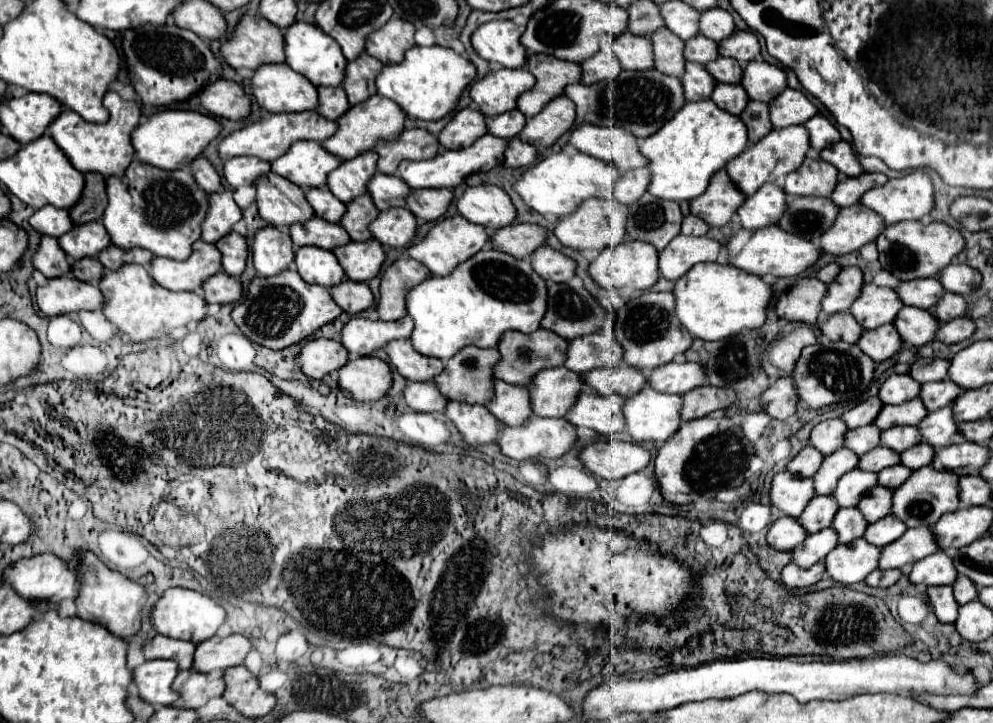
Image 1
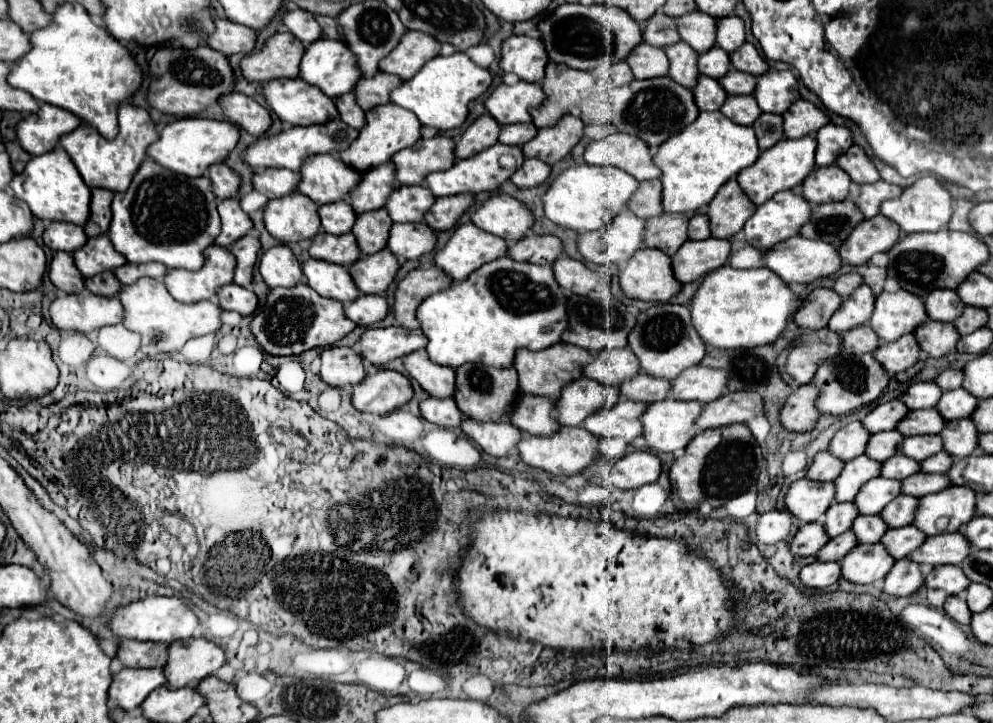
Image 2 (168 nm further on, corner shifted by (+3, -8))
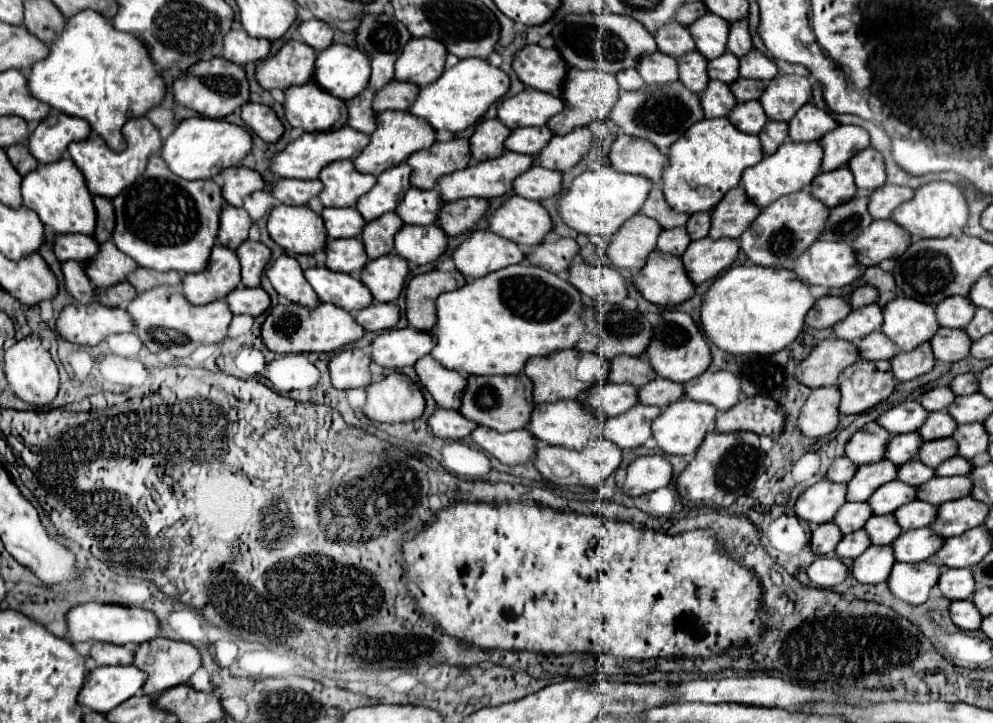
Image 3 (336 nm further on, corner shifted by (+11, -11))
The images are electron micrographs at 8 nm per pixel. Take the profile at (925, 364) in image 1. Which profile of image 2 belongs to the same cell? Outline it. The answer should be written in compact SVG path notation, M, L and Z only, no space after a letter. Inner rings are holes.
M944 370L940 376L934 378L934 382L938 386L942 386L942 390L956 390L962 386L962 370Z

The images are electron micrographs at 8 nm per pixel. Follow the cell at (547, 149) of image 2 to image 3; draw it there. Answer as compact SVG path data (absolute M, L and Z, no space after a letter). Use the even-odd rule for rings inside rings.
M586 127L572 129L562 137L554 135L548 141L548 145L538 155L534 155L534 161L546 169L566 171L590 151L592 141L594 141L594 135Z

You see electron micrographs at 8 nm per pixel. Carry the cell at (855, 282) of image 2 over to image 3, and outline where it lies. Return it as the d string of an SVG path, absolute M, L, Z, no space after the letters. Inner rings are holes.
M872 285L856 287L850 293L850 297L848 297L852 309L858 309L858 307L864 307L864 305L870 305L870 303L876 303L876 299L878 299L878 291Z

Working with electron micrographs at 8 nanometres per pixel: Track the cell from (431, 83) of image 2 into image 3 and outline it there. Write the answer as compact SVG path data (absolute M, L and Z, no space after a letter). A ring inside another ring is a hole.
M462 59L454 67L446 69L438 81L422 85L408 111L420 119L426 119L436 131L446 129L458 133L474 125L484 115L488 105L496 103L508 91L508 87L508 75L502 69L488 65L484 59Z

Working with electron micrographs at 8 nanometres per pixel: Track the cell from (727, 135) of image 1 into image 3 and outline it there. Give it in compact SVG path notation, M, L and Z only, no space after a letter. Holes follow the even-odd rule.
M726 117L702 119L694 123L674 145L668 149L668 165L662 171L662 193L668 205L678 213L710 211L724 197L726 191L740 183L746 167L760 163L764 157L760 139L738 131Z

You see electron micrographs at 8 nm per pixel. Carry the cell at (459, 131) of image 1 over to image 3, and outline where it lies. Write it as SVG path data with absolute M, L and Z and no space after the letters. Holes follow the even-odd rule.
M488 119L476 125L470 137L470 157L474 163L494 159L504 153L504 139L510 135L510 129L498 119Z

